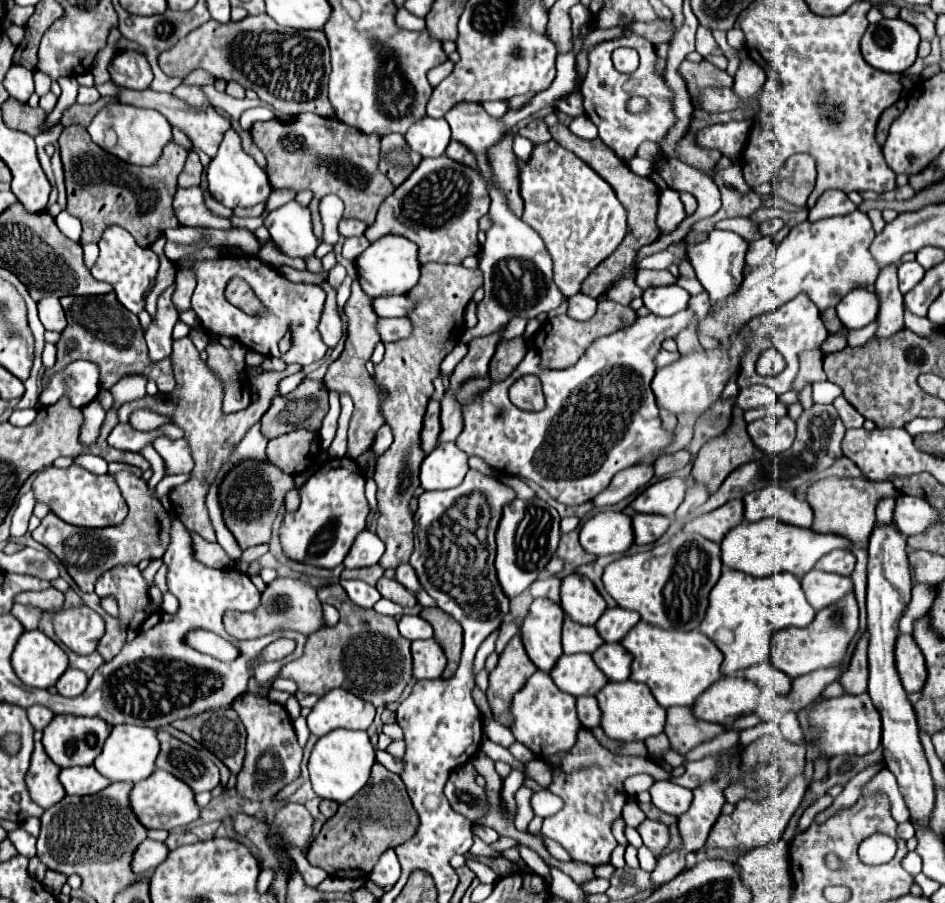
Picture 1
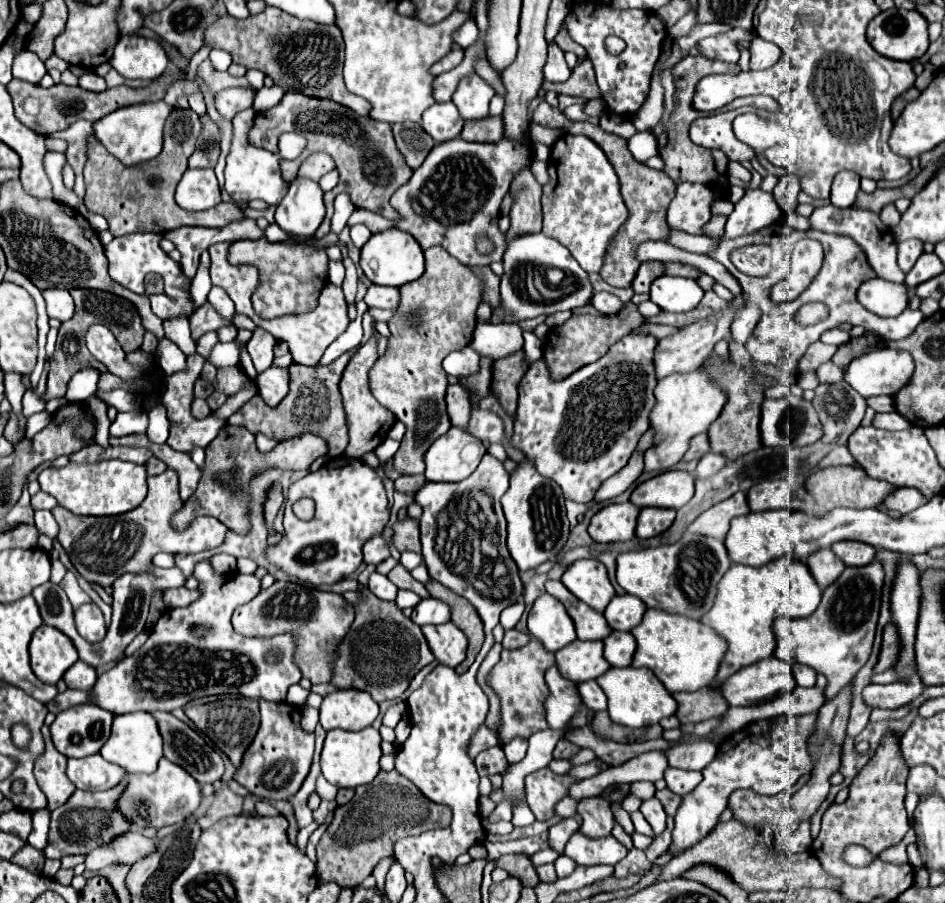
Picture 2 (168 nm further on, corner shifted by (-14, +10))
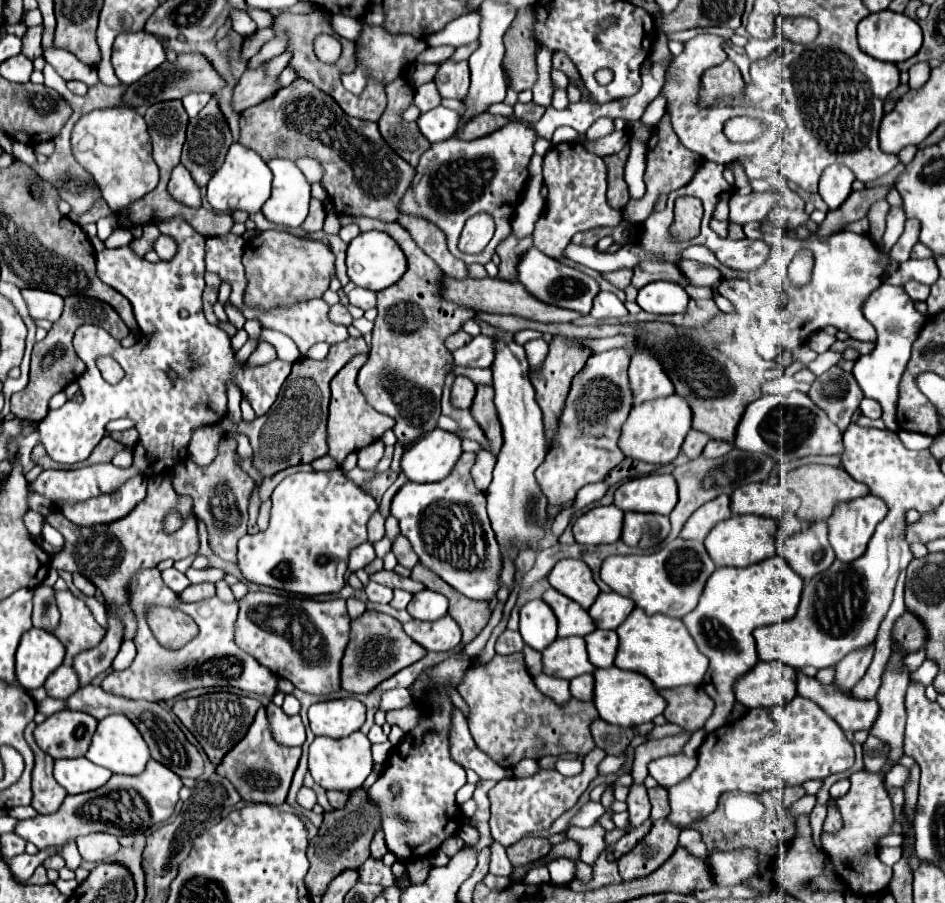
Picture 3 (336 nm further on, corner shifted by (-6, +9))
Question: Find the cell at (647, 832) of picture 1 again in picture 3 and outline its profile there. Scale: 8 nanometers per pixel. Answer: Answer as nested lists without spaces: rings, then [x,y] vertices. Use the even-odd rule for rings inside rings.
[[[630,786],[626,804],[628,804],[628,814],[630,814],[630,824],[634,828],[638,828],[644,820],[650,818],[650,800],[644,786]]]

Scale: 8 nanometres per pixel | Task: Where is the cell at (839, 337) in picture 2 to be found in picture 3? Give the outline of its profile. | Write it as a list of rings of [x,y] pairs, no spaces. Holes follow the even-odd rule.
[[[818,330],[818,332],[810,334],[810,336],[808,336],[808,340],[806,340],[806,344],[808,344],[816,354],[826,352],[834,342],[836,342],[836,338],[834,338],[834,336],[830,336],[830,334],[826,334],[824,330]]]

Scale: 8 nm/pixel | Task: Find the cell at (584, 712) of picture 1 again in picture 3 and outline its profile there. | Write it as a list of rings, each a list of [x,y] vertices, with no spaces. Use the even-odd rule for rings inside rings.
[[[582,674],[580,678],[570,680],[570,692],[574,698],[582,702],[590,702],[594,698],[594,678],[592,674]]]

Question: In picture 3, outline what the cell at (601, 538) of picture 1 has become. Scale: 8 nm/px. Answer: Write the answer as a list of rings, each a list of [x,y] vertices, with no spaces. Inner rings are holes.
[[[596,506],[582,514],[574,526],[574,538],[580,544],[596,546],[596,544],[612,544],[620,540],[622,534],[622,518],[624,512],[620,508],[612,506]]]

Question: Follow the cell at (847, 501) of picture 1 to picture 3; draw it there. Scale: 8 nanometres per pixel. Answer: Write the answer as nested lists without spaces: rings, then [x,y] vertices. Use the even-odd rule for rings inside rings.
[[[808,464],[808,466],[792,470],[788,476],[788,484],[790,484],[790,490],[802,500],[798,518],[806,520],[806,522],[828,520],[832,510],[836,508],[836,504],[870,494],[868,486],[862,482],[856,482],[844,468],[832,468],[832,466],[820,466],[820,464]]]

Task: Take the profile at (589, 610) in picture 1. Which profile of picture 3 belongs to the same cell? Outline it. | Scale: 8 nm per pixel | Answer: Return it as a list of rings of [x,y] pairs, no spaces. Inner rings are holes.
[[[560,560],[552,568],[548,580],[552,588],[578,602],[584,610],[588,610],[600,594],[600,588],[592,578],[592,570],[582,560]]]

